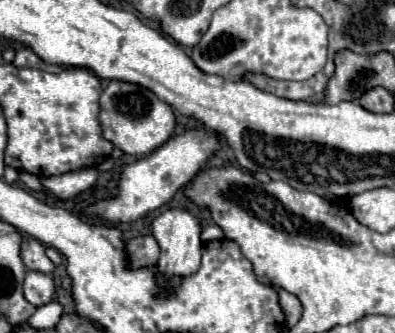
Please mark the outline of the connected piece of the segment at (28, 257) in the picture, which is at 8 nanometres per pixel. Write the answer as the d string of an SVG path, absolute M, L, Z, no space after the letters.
M34 238L24 240L24 244L22 244L22 260L24 260L28 270L36 270L36 272L44 272L44 274L52 274L54 268L56 268L50 262L50 258L46 256L44 246Z

